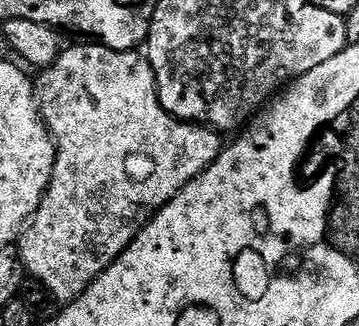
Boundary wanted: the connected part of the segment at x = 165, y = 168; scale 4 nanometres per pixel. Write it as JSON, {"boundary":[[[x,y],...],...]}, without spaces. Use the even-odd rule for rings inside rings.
{"boundary":[[[99,43],[80,44],[84,45],[76,45],[73,49],[65,48],[59,59],[43,70],[34,81],[34,96],[40,115],[44,119],[44,126],[56,142],[56,162],[52,172],[52,182],[48,184],[42,203],[36,208],[36,214],[18,238],[20,261],[24,264],[27,276],[33,281],[41,281],[46,287],[49,298],[53,302],[60,301],[59,303],[77,301],[86,291],[86,287],[90,287],[90,283],[94,283],[94,279],[102,275],[102,271],[106,271],[106,267],[110,267],[110,263],[114,263],[114,259],[118,259],[122,251],[126,251],[126,247],[130,247],[130,243],[151,221],[152,216],[162,207],[166,207],[166,203],[170,203],[170,199],[178,196],[194,178],[201,177],[219,159],[222,152],[222,144],[220,145],[222,137],[217,130],[191,121],[180,121],[164,110],[158,99],[156,76],[143,52],[111,49]]]}

